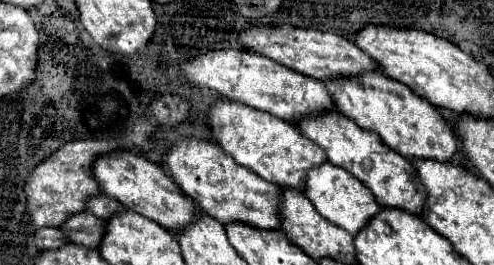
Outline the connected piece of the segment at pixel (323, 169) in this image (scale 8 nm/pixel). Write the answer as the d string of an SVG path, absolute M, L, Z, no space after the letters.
M323 163L315 169L311 169L307 173L307 187L305 187L305 195L307 199L315 205L315 209L331 223L335 223L337 227L343 227L345 231L349 231L353 237L357 235L357 231L361 231L371 219L373 215L377 215L377 211L381 209L379 203L375 201L375 197L371 195L371 191L359 183L359 179L355 179L351 173L343 171L341 167L335 167L331 163Z

